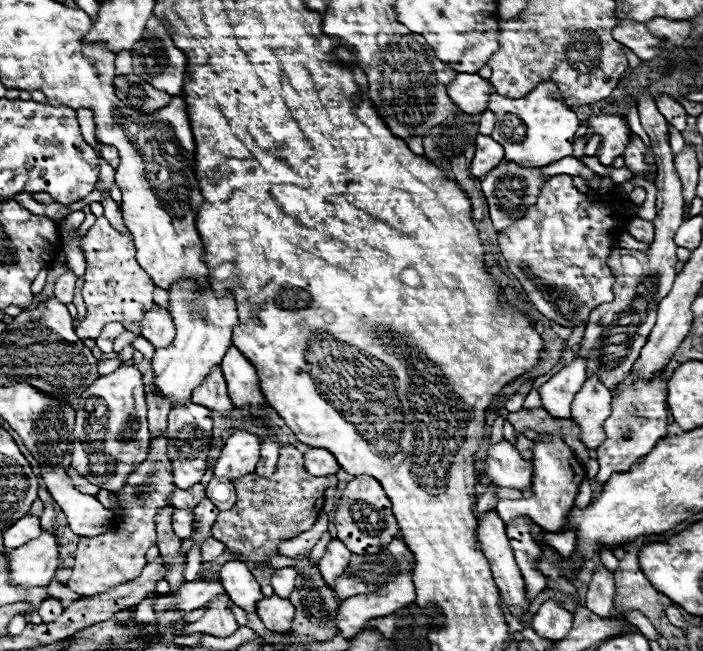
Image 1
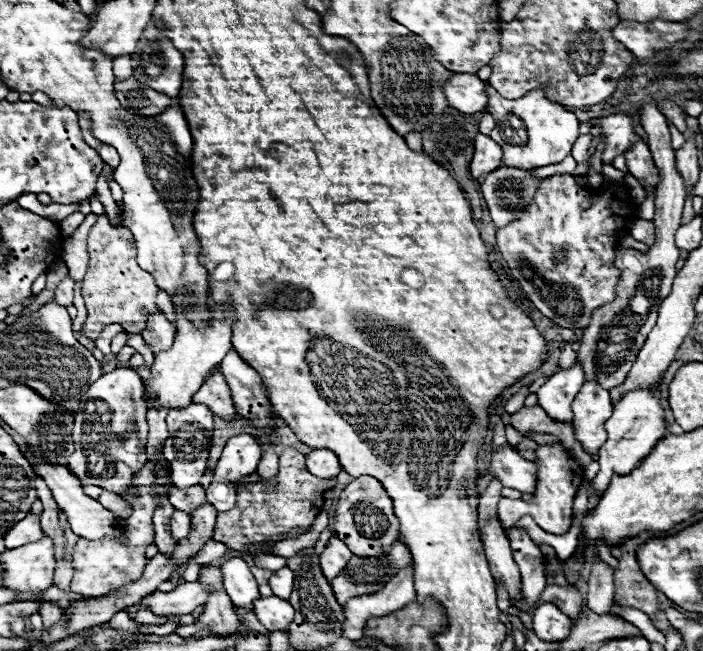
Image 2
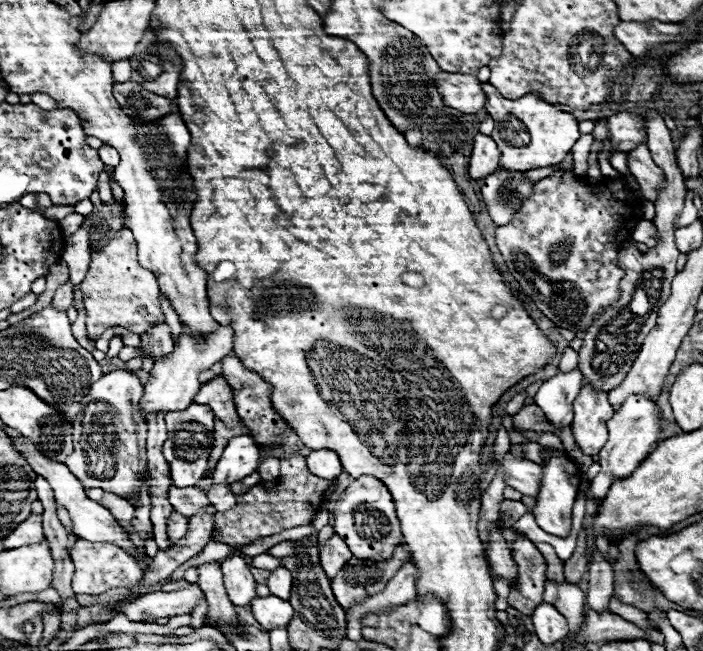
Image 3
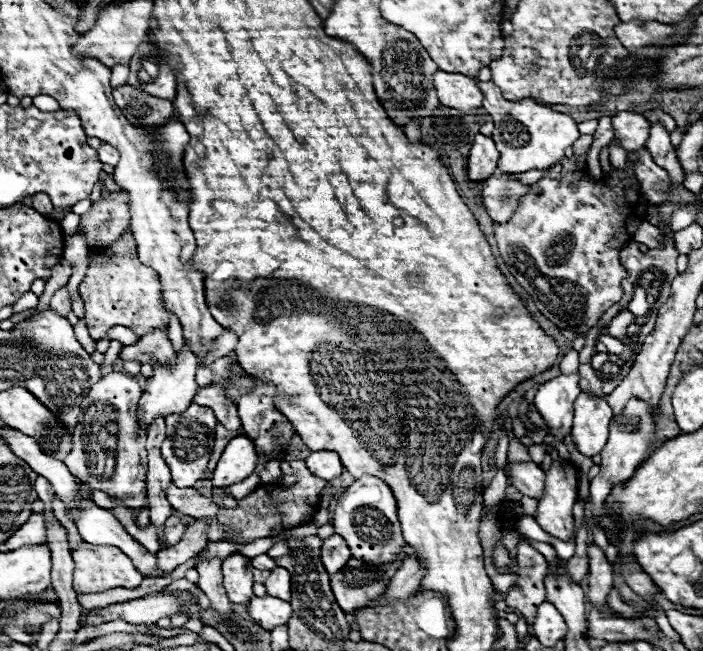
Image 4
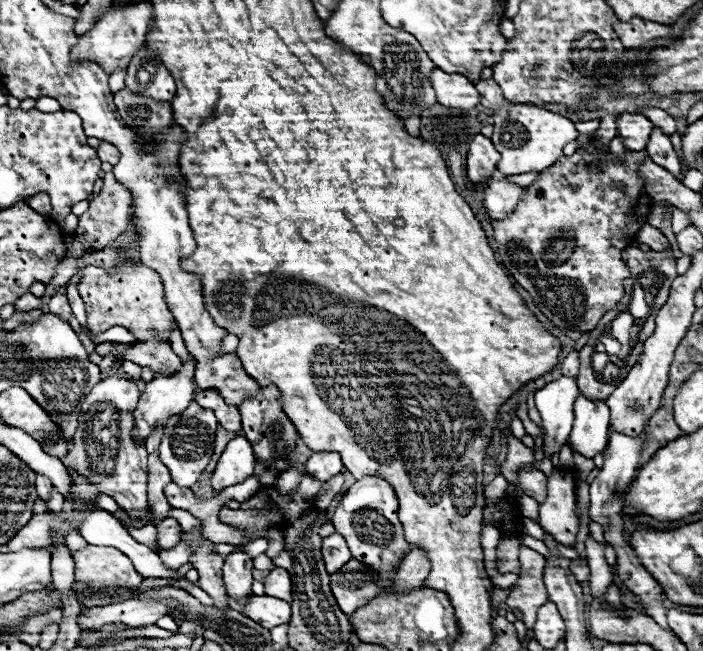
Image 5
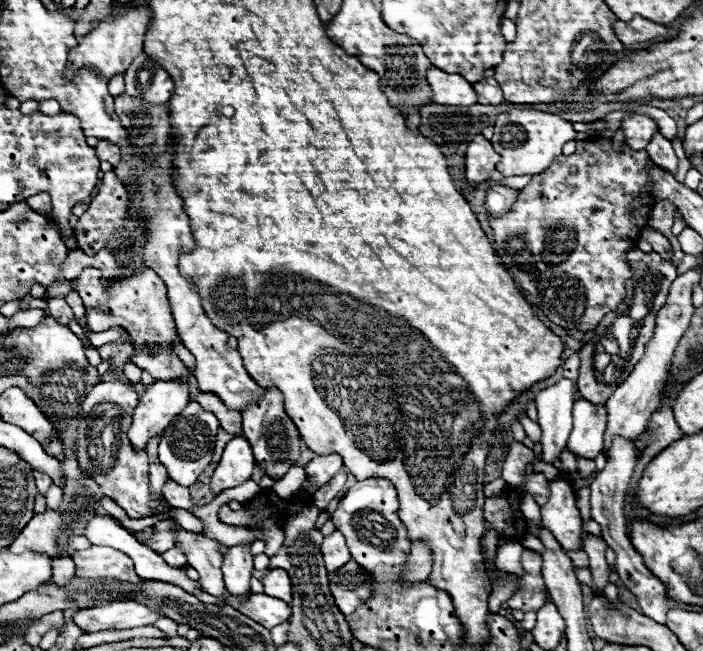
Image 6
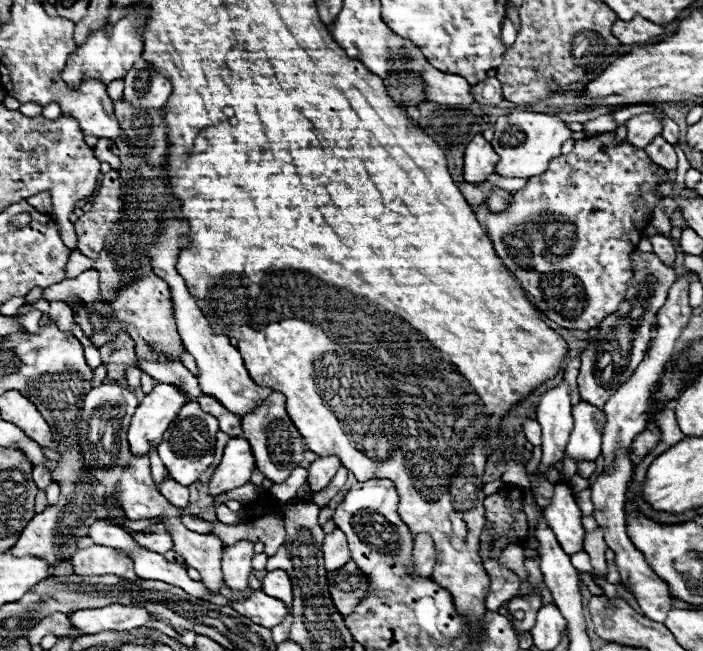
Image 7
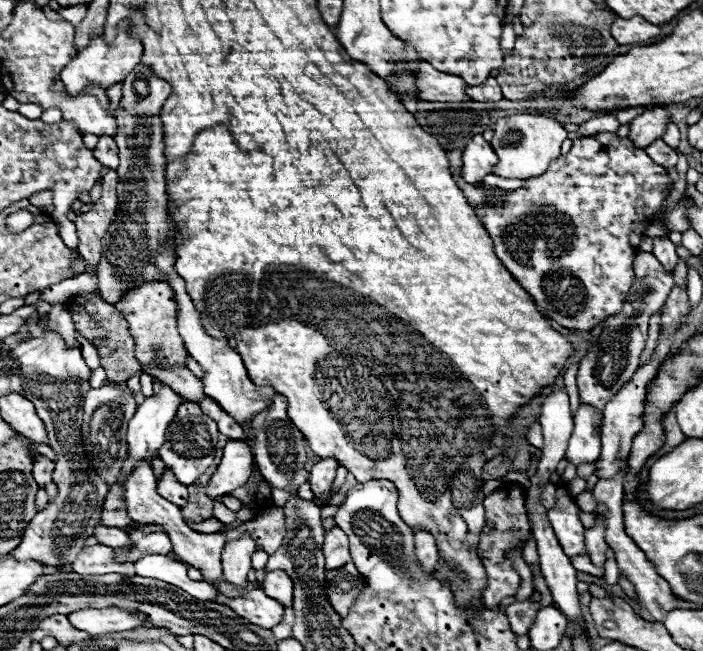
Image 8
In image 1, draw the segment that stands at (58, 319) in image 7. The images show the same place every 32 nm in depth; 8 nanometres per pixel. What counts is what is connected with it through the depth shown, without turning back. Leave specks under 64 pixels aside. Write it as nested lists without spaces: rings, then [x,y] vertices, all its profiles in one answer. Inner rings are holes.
[[[68,270],[64,276],[60,276],[60,280],[54,285],[54,296],[64,302],[64,304],[72,303],[75,294],[76,276]]]

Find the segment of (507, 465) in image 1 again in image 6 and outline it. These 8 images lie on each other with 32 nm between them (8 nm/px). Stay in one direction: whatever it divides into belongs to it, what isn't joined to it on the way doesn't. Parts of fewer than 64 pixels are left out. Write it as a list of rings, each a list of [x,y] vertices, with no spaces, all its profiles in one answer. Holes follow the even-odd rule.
[[[538,472],[526,474],[524,490],[530,492],[540,506],[544,506],[544,502],[548,502],[548,480],[544,478],[542,472],[540,472],[540,474],[538,474]]]

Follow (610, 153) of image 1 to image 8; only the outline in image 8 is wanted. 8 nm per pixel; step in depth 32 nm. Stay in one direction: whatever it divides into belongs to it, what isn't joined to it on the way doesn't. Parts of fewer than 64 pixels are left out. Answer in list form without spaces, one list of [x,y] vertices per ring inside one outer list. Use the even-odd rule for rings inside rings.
[[[654,108],[648,110],[640,116],[636,116],[630,122],[630,140],[638,146],[638,148],[646,148],[652,142],[656,142],[656,138],[662,138],[666,132],[666,126],[670,122],[670,116],[664,108]]]

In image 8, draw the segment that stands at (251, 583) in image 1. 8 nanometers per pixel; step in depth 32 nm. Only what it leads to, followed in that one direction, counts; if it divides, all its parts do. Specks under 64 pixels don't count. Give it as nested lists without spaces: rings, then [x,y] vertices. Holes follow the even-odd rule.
[[[248,534],[224,544],[222,570],[224,570],[224,576],[230,584],[246,586],[246,582],[248,582],[246,574],[252,568],[250,566],[250,556],[254,552],[256,552],[256,544]]]

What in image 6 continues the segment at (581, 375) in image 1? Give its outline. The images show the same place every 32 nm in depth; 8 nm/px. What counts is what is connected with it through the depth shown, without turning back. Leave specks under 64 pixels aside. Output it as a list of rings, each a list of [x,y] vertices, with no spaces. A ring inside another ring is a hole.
[[[562,378],[558,384],[542,390],[536,396],[536,408],[538,408],[538,424],[542,426],[542,462],[554,462],[560,458],[562,450],[566,448],[568,434],[572,432],[572,396],[574,386],[570,380]]]

